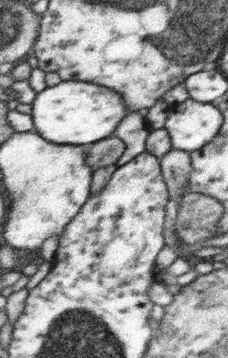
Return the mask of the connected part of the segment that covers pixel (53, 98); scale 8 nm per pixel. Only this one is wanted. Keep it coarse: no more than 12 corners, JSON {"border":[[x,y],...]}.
{"border":[[63,81],[37,93],[32,120],[56,145],[114,135],[123,93]]}

